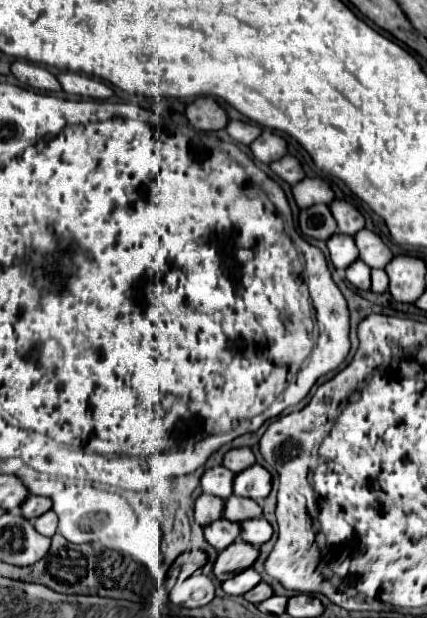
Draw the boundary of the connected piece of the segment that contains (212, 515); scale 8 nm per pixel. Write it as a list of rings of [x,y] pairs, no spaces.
[[[201,494],[195,502],[195,522],[199,526],[207,526],[213,520],[221,518],[221,512],[223,512],[223,500],[217,496]]]

